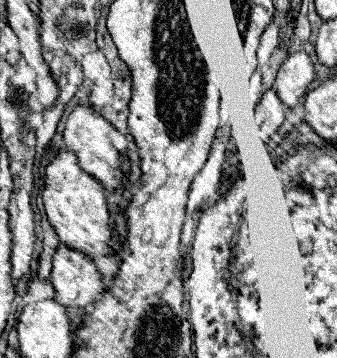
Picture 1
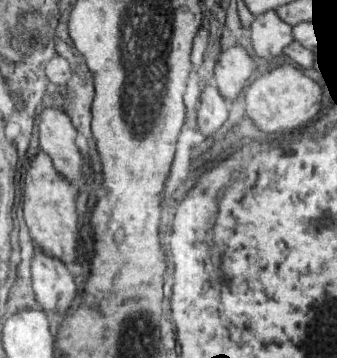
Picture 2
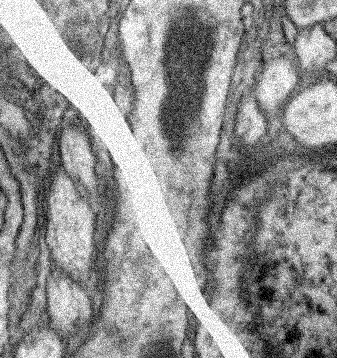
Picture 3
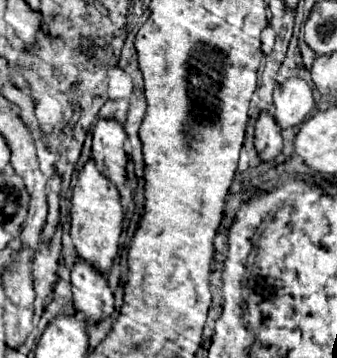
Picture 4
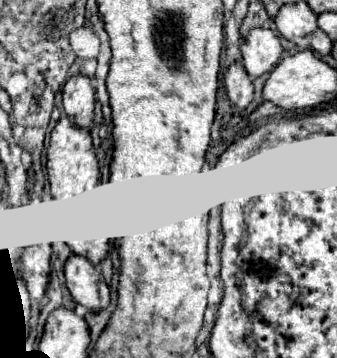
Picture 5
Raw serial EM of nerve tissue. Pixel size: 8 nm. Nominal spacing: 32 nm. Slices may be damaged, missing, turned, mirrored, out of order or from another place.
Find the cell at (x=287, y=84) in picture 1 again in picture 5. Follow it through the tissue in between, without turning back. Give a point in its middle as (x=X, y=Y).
(x=261, y=50)

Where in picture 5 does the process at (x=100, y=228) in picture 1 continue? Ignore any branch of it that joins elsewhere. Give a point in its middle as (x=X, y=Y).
(x=73, y=168)

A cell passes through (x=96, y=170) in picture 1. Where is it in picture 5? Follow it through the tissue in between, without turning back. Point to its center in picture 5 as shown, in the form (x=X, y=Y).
(x=79, y=98)

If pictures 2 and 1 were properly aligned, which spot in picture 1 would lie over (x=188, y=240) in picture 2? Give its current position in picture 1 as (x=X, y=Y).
(x=210, y=244)

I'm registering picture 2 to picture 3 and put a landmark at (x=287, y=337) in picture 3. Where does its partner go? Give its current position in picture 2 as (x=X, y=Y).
(x=244, y=325)

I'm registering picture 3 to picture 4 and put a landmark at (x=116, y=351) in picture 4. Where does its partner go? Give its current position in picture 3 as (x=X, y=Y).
(x=97, y=352)

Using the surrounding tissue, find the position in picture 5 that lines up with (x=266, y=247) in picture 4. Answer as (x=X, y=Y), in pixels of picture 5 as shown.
(x=258, y=230)

